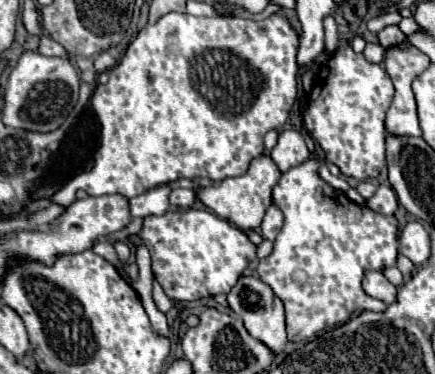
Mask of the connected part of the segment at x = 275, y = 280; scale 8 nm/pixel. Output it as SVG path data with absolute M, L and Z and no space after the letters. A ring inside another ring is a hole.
M314 156L280 176L272 202L284 212L284 226L272 254L260 260L258 274L286 306L290 342L302 342L326 326L342 326L352 314L386 310L386 304L368 296L360 282L364 272L396 264L398 220L394 216L376 214L334 190L318 176Z

